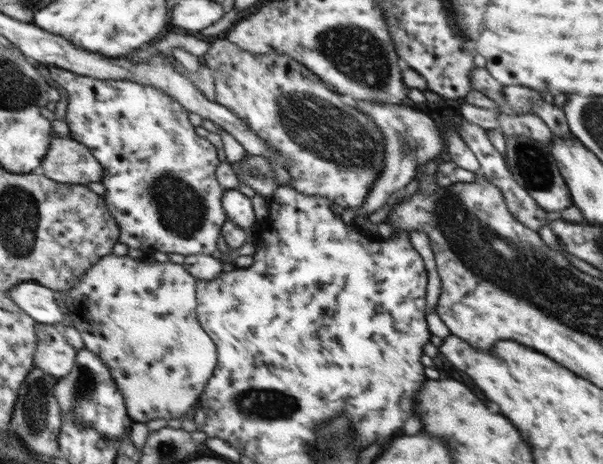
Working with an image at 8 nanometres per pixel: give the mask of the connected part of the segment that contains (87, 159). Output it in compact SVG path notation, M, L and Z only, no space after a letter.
M54 137L53 146L40 171L60 183L103 182L105 166L94 152L73 137Z

